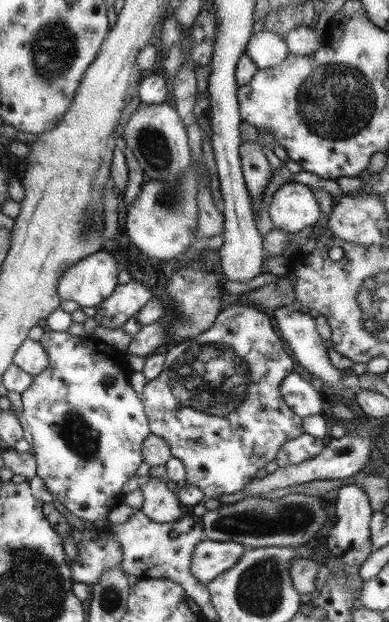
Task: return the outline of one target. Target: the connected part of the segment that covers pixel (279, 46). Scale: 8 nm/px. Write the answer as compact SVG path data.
M262 30L250 36L244 55L250 58L258 70L264 70L280 64L288 54L284 39L274 32Z

